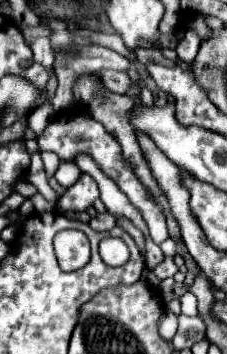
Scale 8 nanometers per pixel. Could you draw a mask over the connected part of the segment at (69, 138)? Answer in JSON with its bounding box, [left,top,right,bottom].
[38,114,168,244]

